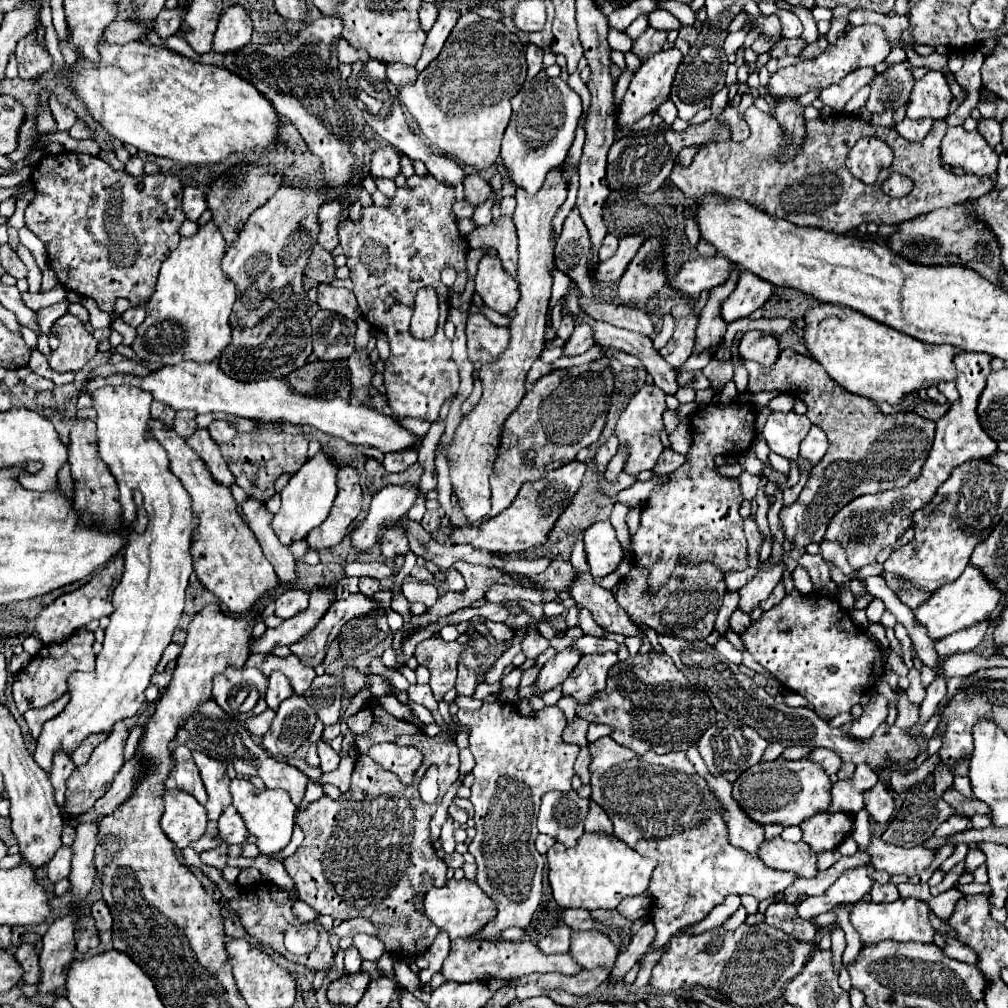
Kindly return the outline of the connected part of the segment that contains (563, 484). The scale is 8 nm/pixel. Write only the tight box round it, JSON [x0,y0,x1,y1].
[449,462,587,554]

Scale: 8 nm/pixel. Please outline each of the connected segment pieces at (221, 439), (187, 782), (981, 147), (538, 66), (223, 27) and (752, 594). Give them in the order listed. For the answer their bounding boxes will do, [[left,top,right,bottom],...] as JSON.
[[209,422,237,444],[165,746,207,804],[941,126,999,178],[527,44,543,78],[213,6,251,52],[739,562,785,614]]

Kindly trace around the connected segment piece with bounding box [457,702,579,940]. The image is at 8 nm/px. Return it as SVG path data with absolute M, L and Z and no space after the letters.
M493 702L483 704L479 710L465 712L459 710L457 720L461 726L469 730L469 750L475 756L473 776L475 782L471 786L471 804L475 808L475 838L469 844L469 852L477 860L477 878L481 890L489 898L493 898L497 906L497 916L489 922L481 932L473 936L473 940L497 940L507 928L527 928L533 914L541 906L541 878L543 878L543 856L535 850L537 838L537 812L541 796L549 790L569 792L573 778L573 762L577 758L579 746L567 744L561 738L565 728L565 716L559 706L547 706L531 716L523 716L515 704L509 702Z

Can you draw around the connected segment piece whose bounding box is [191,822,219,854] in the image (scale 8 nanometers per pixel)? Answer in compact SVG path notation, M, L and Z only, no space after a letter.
M209 822L207 824L207 830L205 830L205 834L201 836L201 840L197 840L197 842L193 842L191 844L191 848L199 854L201 850L209 850L209 848L215 848L219 844L219 838L217 838L217 822Z

